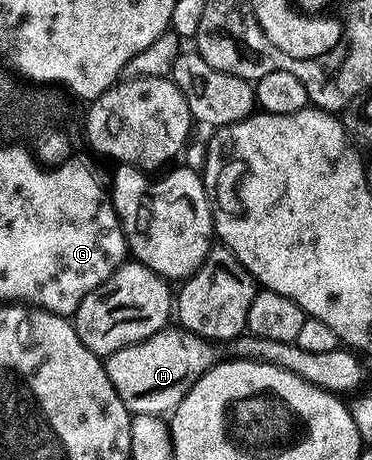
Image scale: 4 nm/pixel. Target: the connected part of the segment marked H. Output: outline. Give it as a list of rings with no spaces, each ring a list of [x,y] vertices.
[[[168,327],[149,335],[149,339],[121,347],[105,359],[107,374],[121,395],[121,403],[132,413],[170,415],[181,399],[217,360],[212,344],[182,327]]]

